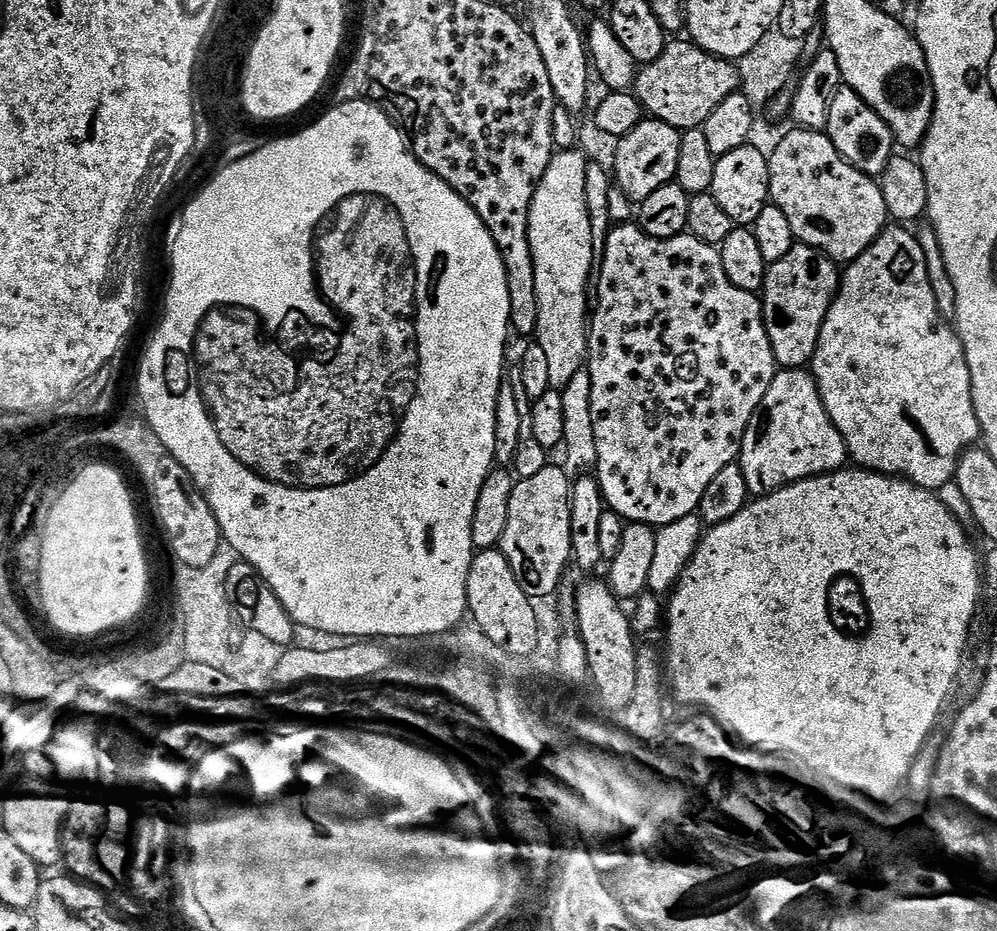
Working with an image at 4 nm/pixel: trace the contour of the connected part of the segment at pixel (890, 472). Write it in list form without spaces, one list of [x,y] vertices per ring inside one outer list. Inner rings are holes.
[[[888,226],[881,232],[880,237],[873,242],[861,256],[851,261],[843,269],[840,277],[840,288],[832,299],[830,310],[822,322],[822,330],[818,338],[818,346],[812,355],[810,371],[816,379],[822,402],[826,406],[826,414],[834,422],[838,434],[848,447],[848,455],[859,467],[874,472],[882,472],[885,476],[899,476],[911,480],[919,488],[940,490],[944,483],[951,481],[956,475],[956,463],[965,449],[973,447],[981,439],[980,423],[976,418],[976,411],[972,402],[972,383],[970,382],[970,368],[966,366],[964,347],[955,327],[949,326],[941,319],[936,305],[934,292],[927,280],[927,266],[924,261],[922,246],[915,235],[907,232],[904,226]]]

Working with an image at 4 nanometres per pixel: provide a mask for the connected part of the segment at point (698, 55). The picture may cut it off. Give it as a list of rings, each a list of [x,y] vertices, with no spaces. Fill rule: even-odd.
[[[684,40],[665,43],[660,57],[637,71],[634,85],[634,95],[643,111],[679,130],[704,125],[714,106],[740,88],[740,70],[733,61],[712,56],[698,45]]]

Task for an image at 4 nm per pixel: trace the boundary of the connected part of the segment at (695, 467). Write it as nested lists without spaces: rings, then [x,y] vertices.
[[[617,223],[604,240],[604,248],[602,244],[602,255],[598,260],[598,275],[594,280],[594,307],[590,312],[590,323],[588,325],[588,359],[586,367],[590,374],[590,416],[593,418],[594,442],[597,443],[597,462],[594,476],[600,483],[600,490],[605,505],[611,511],[617,512],[624,521],[634,524],[650,524],[657,529],[674,523],[680,518],[686,518],[687,515],[695,513],[699,509],[702,502],[703,494],[706,492],[707,486],[713,481],[714,476],[720,470],[726,469],[731,464],[737,463],[740,454],[740,443],[746,434],[746,430],[750,426],[750,418],[758,410],[758,406],[762,402],[762,398],[766,394],[766,390],[770,390],[770,382],[774,382],[778,371],[778,365],[774,358],[774,350],[770,346],[770,338],[766,334],[766,326],[764,325],[764,305],[761,297],[754,292],[747,292],[738,286],[734,286],[734,282],[730,282],[730,278],[726,278],[726,270],[722,270],[722,258],[720,257],[719,247],[702,242],[698,238],[694,238],[690,234],[681,234],[670,238],[669,240],[655,240],[653,236],[647,236],[642,229],[635,223]]]

